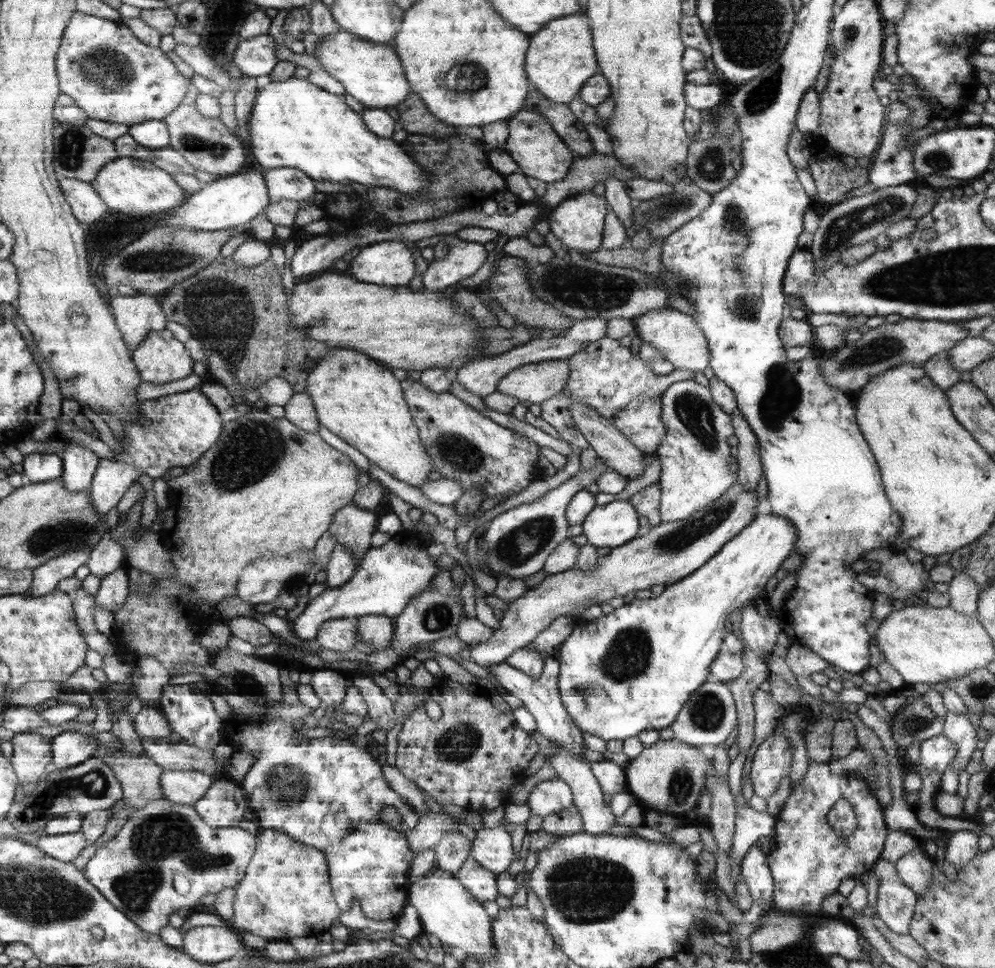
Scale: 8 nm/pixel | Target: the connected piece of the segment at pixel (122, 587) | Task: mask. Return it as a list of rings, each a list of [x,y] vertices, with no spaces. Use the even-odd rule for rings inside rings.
[[[124,564],[116,572],[101,578],[99,591],[93,596],[97,606],[114,613],[126,602],[131,593],[128,588],[127,568]]]

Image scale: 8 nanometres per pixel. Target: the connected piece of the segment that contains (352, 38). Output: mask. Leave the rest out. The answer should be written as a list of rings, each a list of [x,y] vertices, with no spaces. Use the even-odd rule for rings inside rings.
[[[340,28],[330,39],[318,41],[313,55],[326,71],[341,82],[346,93],[354,96],[365,108],[395,107],[404,103],[412,93],[403,63],[390,44],[372,43]]]

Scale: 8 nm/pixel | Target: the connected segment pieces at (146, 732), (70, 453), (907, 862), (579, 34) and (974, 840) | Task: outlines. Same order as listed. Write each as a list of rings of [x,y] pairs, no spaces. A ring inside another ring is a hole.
[[[143,705],[133,718],[135,731],[141,737],[169,740],[172,727],[159,706]]]
[[[69,443],[60,455],[63,458],[63,483],[71,492],[89,490],[92,476],[96,473],[100,457],[91,449]]]
[[[923,846],[912,850],[894,863],[898,880],[908,886],[916,895],[928,891],[932,885],[932,869],[936,861],[926,854]]]
[[[584,13],[563,16],[551,20],[542,30],[531,35],[526,57],[527,76],[536,91],[552,102],[566,105],[572,102],[586,86],[587,80],[599,72],[598,54],[590,38],[594,33],[590,32],[588,19]]]
[[[960,830],[948,834],[946,841],[945,858],[956,869],[962,869],[968,865],[968,861],[977,855],[979,835],[968,830]]]

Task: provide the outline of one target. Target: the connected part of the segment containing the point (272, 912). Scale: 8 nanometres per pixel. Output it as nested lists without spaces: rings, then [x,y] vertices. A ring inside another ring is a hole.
[[[260,829],[258,846],[245,878],[236,885],[233,901],[234,919],[229,924],[237,931],[250,932],[268,941],[289,941],[292,938],[316,937],[316,932],[324,932],[332,922],[342,915],[334,890],[331,889],[330,866],[322,849],[301,844],[288,833],[276,829]]]

